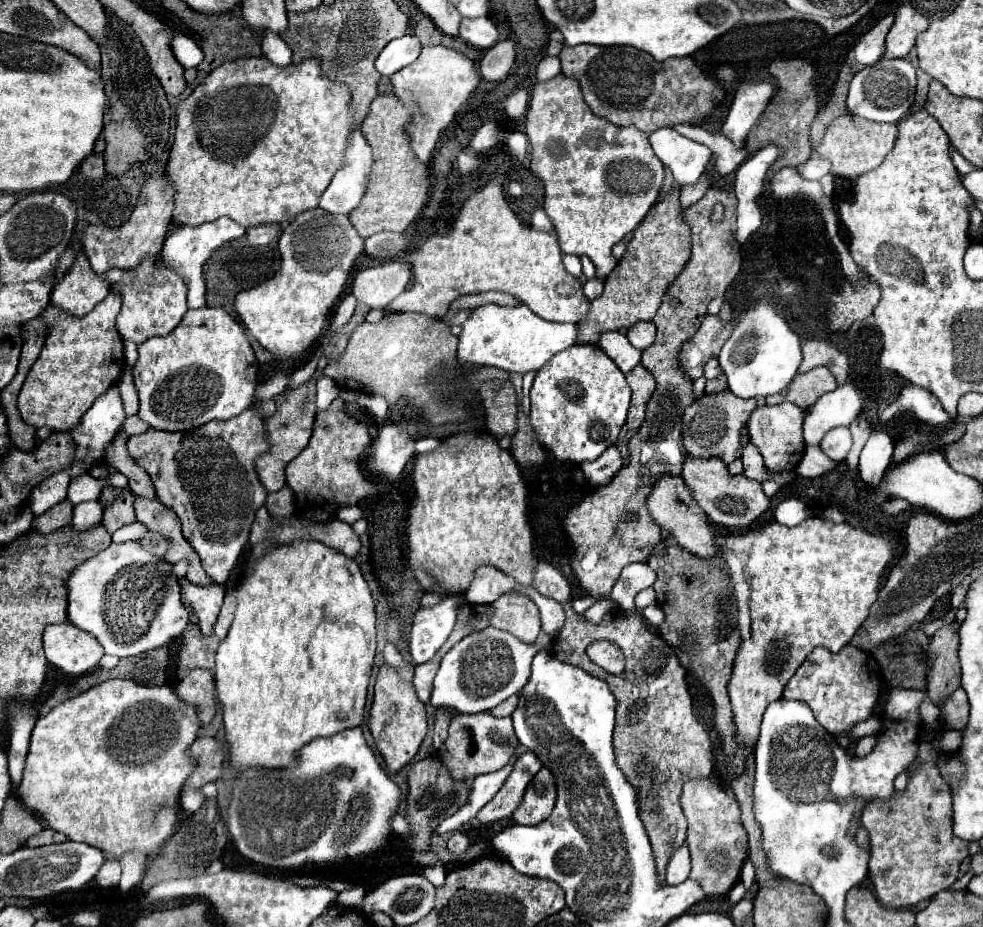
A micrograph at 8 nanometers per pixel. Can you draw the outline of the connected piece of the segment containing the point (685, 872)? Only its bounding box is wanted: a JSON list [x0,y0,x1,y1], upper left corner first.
[667,846,691,884]

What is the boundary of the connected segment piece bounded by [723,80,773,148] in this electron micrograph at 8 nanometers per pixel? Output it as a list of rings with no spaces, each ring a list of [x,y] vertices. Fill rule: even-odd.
[[[744,80],[737,88],[729,116],[723,124],[723,134],[727,134],[737,148],[743,148],[751,126],[759,120],[761,112],[765,110],[772,97],[771,84],[754,84]]]

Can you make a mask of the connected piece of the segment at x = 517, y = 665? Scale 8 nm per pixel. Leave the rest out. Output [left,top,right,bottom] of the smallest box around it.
[430,626,552,714]

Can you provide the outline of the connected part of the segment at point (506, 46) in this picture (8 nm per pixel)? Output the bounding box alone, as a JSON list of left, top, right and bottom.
[481,40,515,80]

